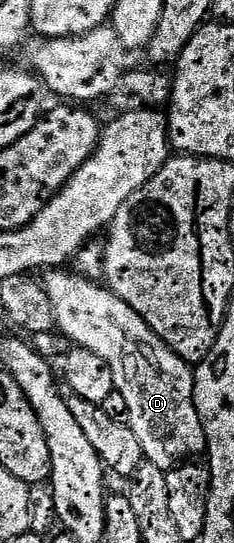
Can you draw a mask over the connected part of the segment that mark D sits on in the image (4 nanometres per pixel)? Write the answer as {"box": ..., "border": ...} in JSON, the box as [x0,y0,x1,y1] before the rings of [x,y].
{"box":[41,268,208,472],"border":[[[50,268],[43,273],[41,282],[50,304],[54,307],[56,327],[59,333],[70,338],[73,345],[86,347],[88,351],[102,356],[110,365],[116,390],[120,391],[127,406],[126,423],[140,443],[145,461],[162,468],[165,472],[183,460],[192,460],[203,455],[208,449],[208,441],[202,428],[202,420],[196,411],[194,400],[194,370],[189,363],[169,348],[149,325],[130,308],[117,294],[101,283],[94,283],[82,276],[68,272],[66,268]]]}

